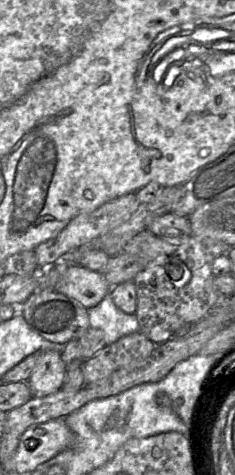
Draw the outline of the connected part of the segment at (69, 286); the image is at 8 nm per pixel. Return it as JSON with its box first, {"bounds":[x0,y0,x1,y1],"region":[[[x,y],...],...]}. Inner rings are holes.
{"bounds":[55,265,111,309],"region":[[[72,265],[57,283],[55,291],[90,309],[98,305],[110,293],[111,288],[101,272]]]}

